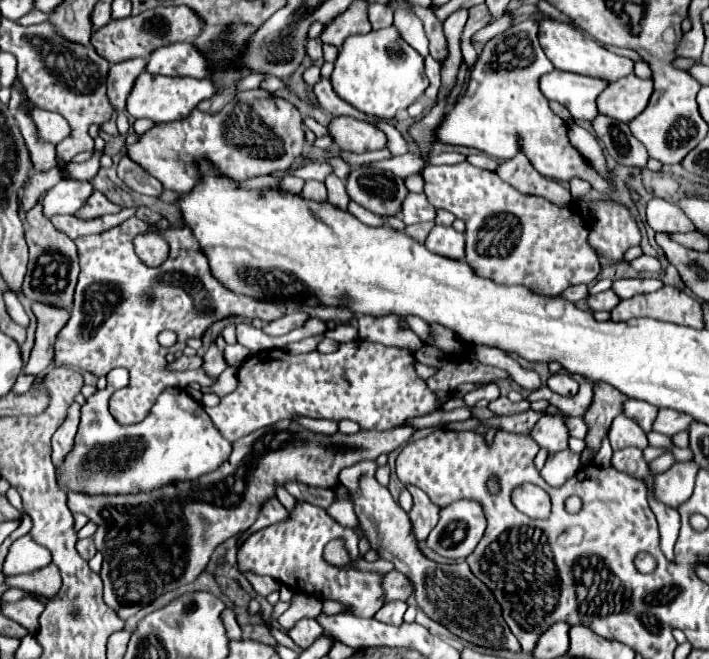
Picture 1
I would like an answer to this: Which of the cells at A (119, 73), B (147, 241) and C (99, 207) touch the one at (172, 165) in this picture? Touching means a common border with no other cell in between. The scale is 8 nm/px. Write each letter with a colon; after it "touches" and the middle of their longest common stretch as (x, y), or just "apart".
A: apart
B: apart
C: apart

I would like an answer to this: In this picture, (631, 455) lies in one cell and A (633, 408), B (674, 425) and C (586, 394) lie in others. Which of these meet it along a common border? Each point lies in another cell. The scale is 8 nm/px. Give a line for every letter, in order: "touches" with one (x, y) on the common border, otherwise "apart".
A: apart
B: apart
C: apart

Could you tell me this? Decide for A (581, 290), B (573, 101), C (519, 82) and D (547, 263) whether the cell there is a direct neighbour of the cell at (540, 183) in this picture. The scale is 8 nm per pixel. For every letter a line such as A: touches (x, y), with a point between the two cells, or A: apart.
A: apart
B: apart
C: touches (532, 165)
D: touches (529, 193)

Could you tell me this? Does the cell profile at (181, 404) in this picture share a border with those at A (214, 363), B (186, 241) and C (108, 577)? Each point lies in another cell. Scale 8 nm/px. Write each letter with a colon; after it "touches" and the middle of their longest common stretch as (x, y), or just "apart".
A: apart
B: touches (126, 386)
C: touches (159, 487)

